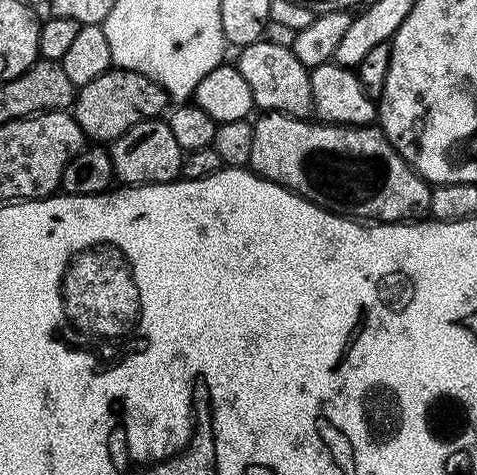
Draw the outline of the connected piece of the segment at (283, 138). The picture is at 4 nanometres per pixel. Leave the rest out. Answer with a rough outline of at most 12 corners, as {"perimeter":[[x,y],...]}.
{"perimeter":[[262,112],[254,175],[338,216],[418,222],[381,127]]}

